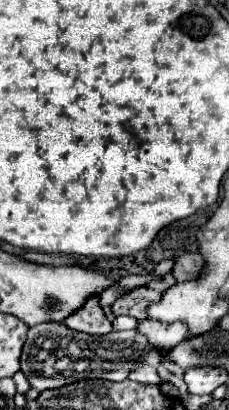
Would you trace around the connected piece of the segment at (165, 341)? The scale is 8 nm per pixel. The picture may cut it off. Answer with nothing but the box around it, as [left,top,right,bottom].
[138,321,188,349]

